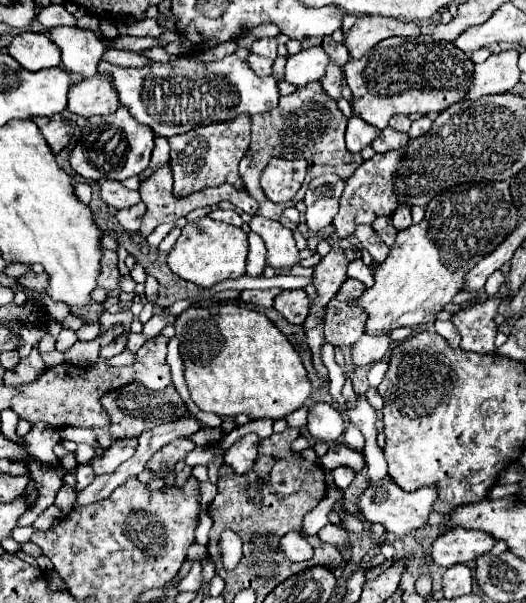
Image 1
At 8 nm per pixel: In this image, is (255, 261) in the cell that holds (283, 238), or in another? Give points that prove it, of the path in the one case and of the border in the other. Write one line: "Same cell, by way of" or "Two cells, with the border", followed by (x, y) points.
Two cells, with the border (251, 231), (261, 236), (261, 239), (263, 239), (265, 243), (266, 266)

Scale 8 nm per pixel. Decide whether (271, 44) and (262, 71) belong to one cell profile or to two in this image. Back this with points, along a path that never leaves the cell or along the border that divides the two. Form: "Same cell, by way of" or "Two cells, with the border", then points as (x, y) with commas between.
Two cells, with the border (251, 53), (262, 55), (263, 57), (268, 57), (269, 59), (274, 60)

